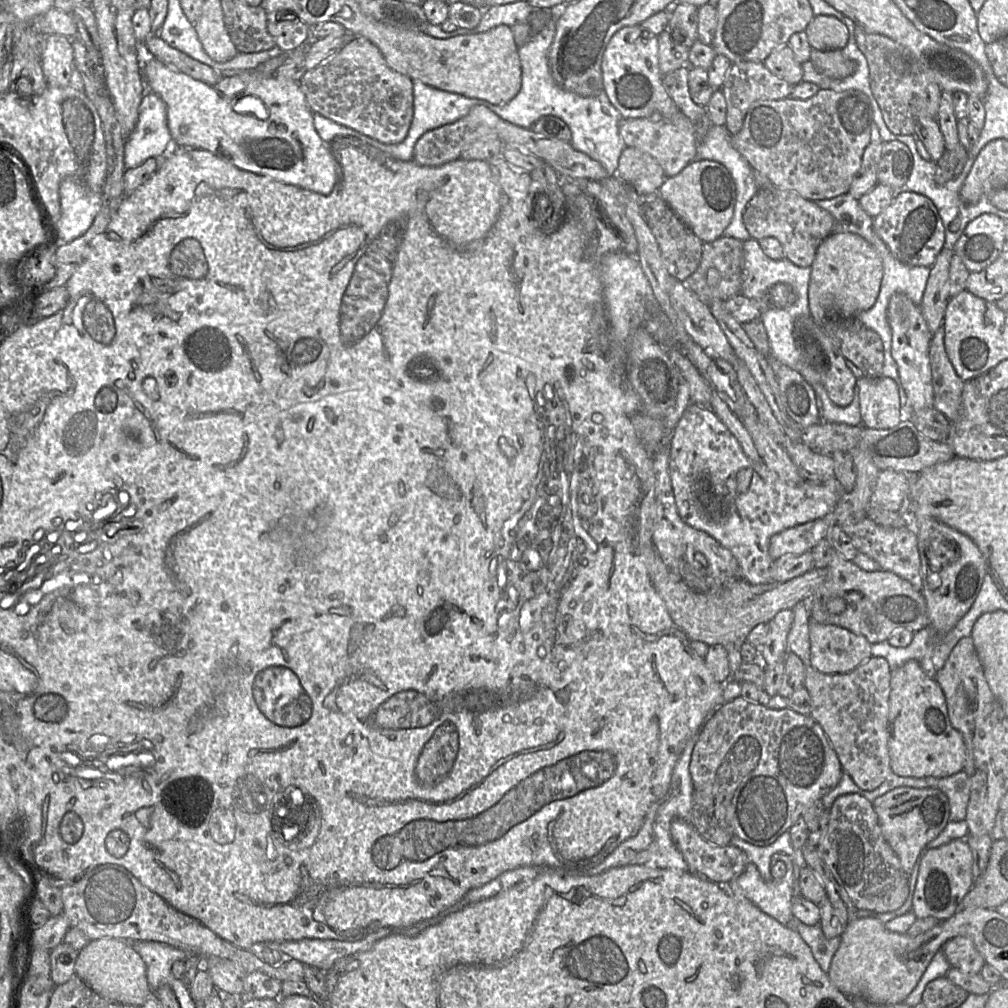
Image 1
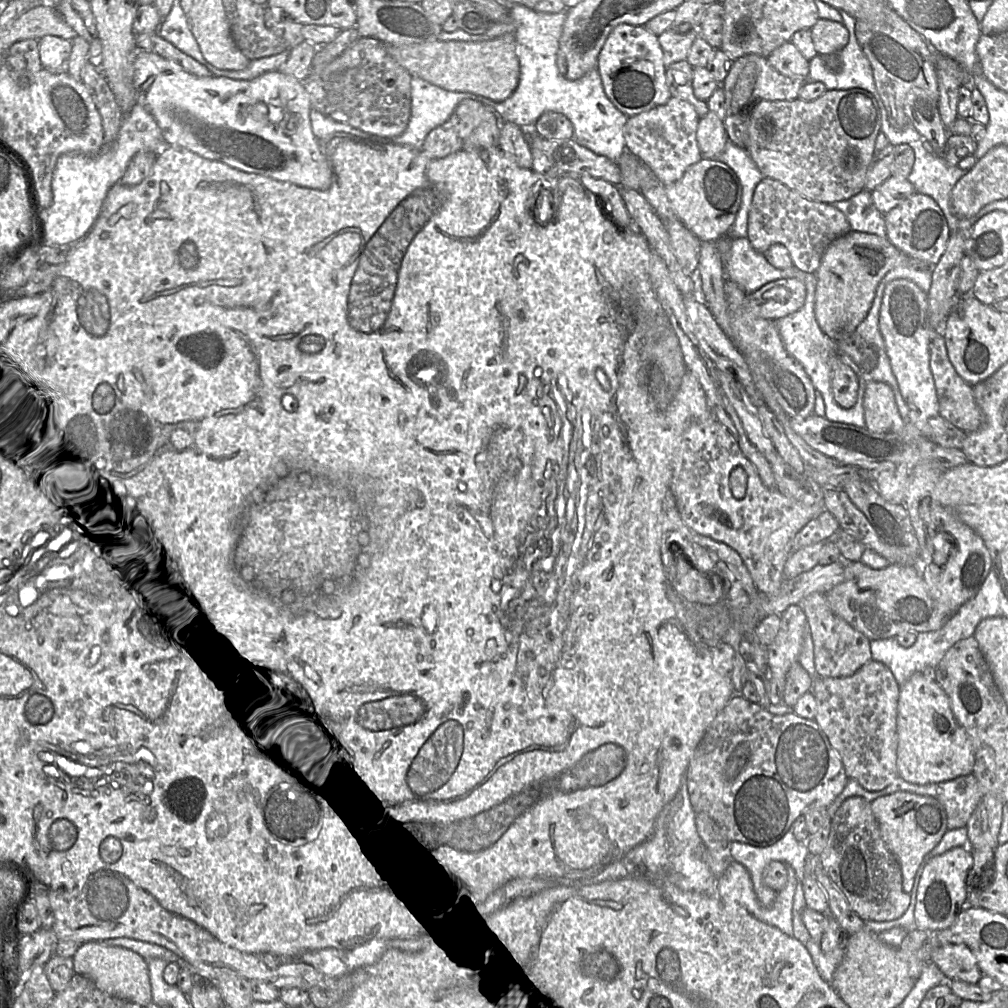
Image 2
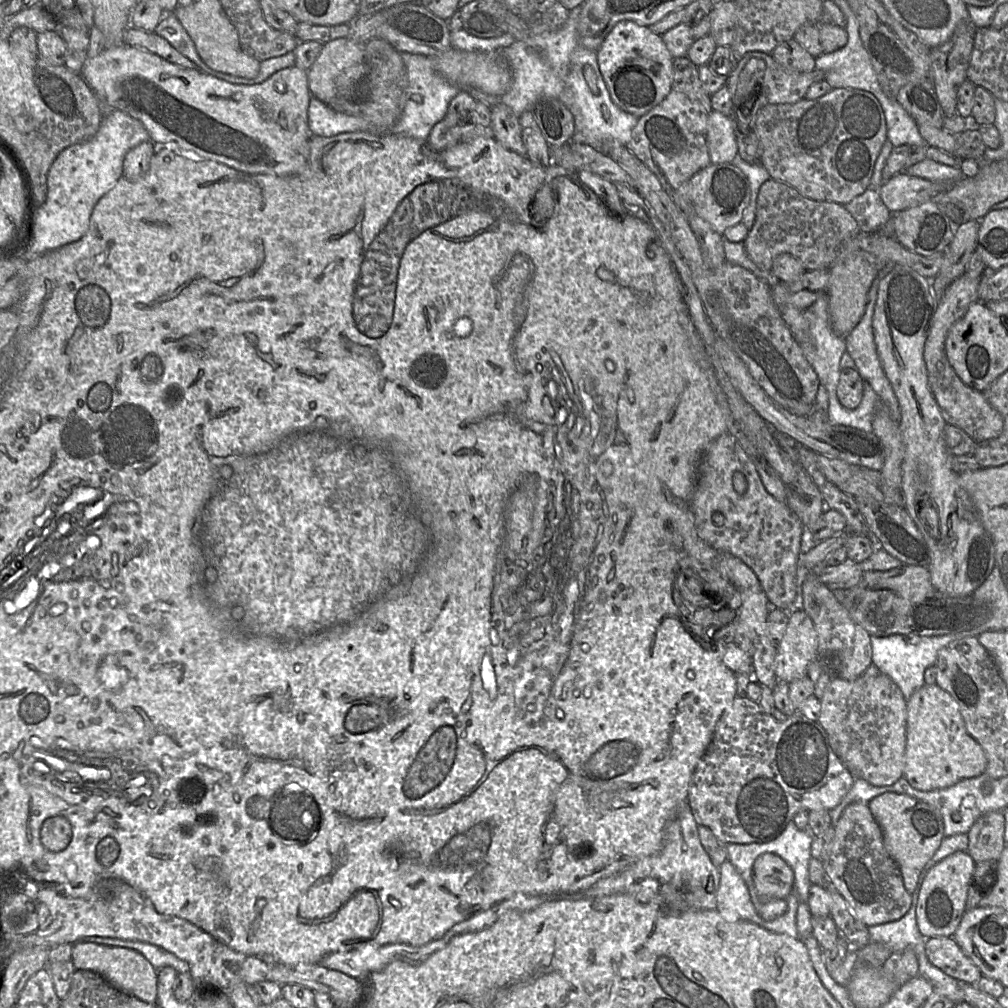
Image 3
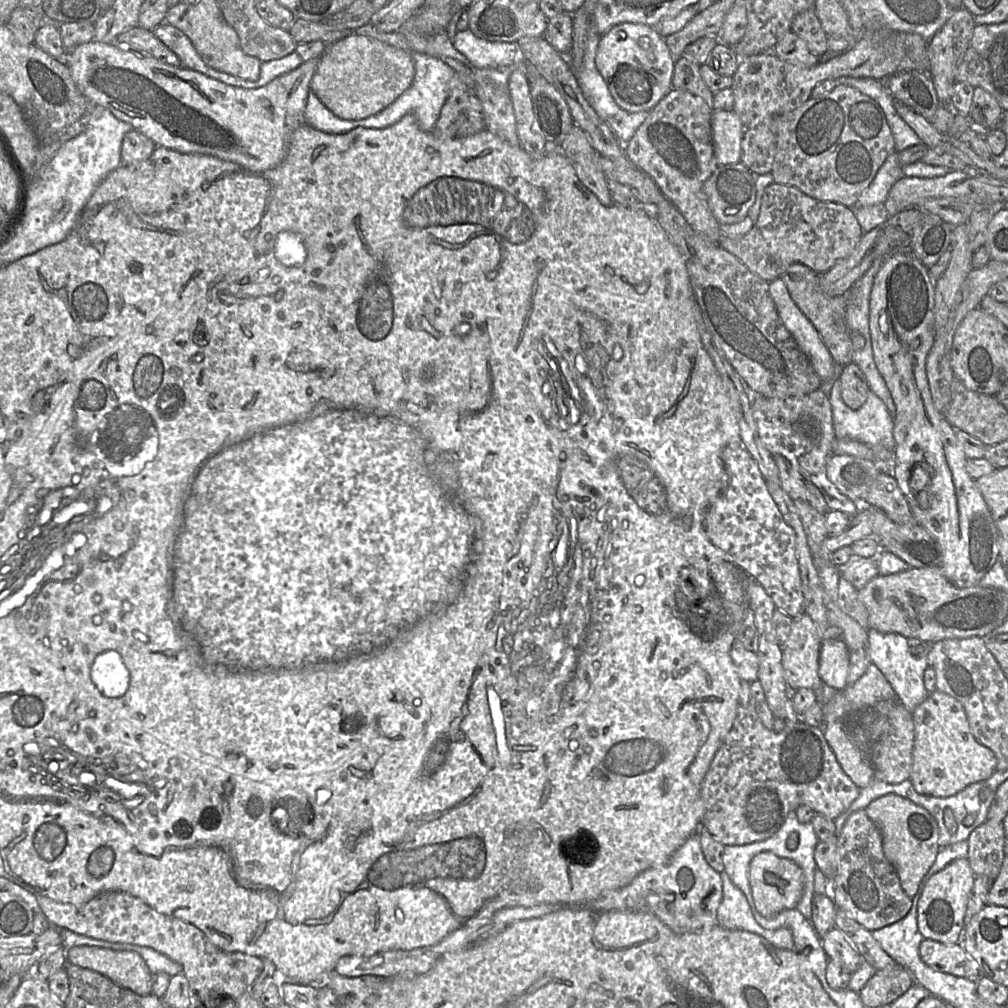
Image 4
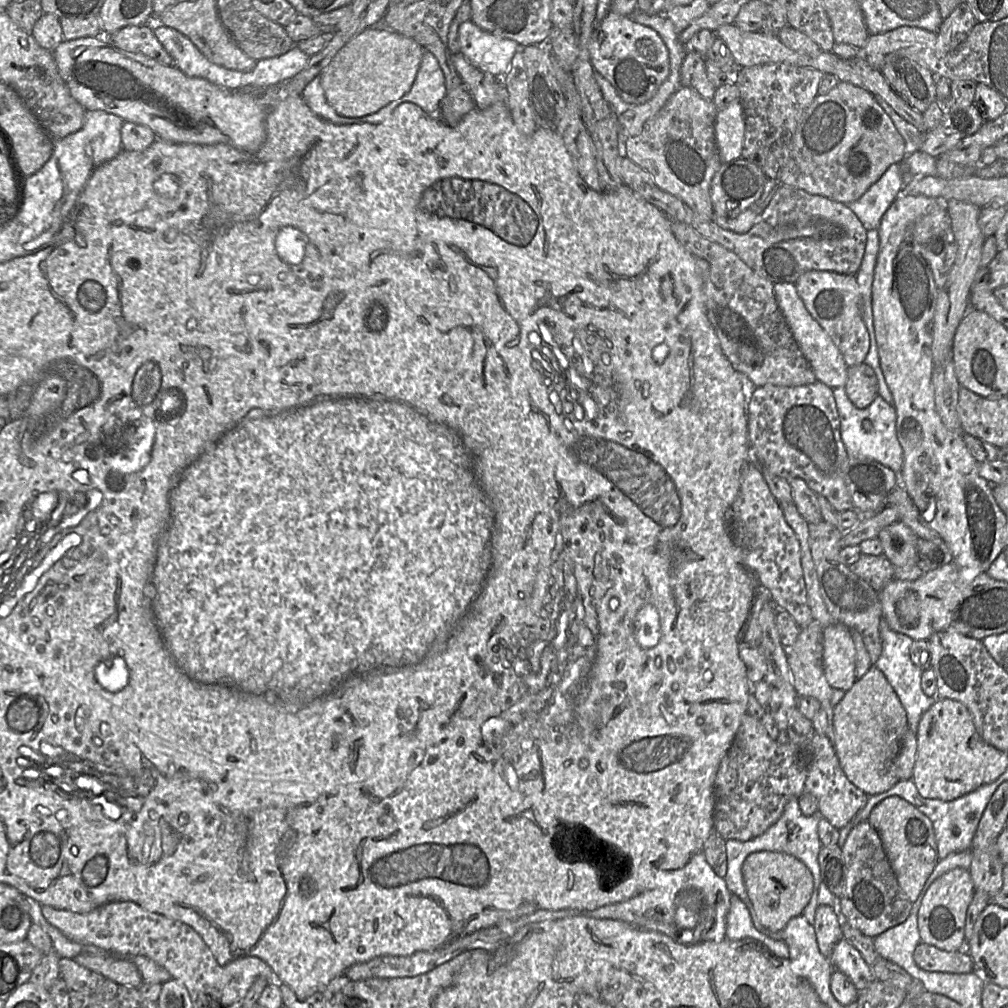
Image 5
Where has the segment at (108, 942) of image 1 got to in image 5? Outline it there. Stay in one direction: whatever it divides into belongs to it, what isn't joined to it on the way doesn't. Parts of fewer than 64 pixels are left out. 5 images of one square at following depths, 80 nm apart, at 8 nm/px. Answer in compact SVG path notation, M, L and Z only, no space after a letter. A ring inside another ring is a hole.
M81 953L73 961L121 985L138 989L143 983L137 966L128 958Z

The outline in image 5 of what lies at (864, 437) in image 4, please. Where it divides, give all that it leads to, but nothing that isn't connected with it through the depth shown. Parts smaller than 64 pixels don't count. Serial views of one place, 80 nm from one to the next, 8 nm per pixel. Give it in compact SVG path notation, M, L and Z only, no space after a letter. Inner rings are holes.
M844 387L834 388L833 396L840 420L840 437L848 456L875 460L899 474L903 466L903 450L896 434L895 408L879 395L868 407L864 409L857 408L847 397ZM864 420L868 420L872 424L872 429L868 432L862 428Z

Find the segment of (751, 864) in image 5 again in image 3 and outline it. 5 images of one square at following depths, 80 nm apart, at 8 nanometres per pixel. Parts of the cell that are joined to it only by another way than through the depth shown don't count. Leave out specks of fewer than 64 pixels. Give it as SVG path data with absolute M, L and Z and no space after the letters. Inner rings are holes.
M764 853L754 862L753 881L760 899L785 900L794 887L795 876L782 858Z

